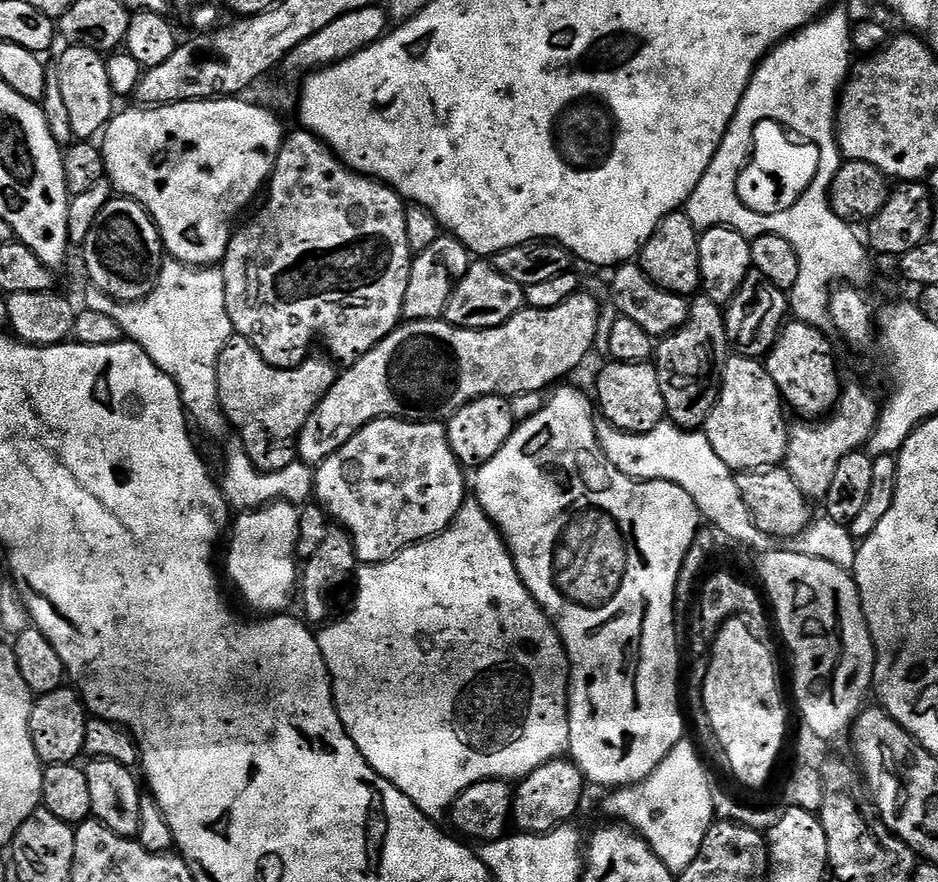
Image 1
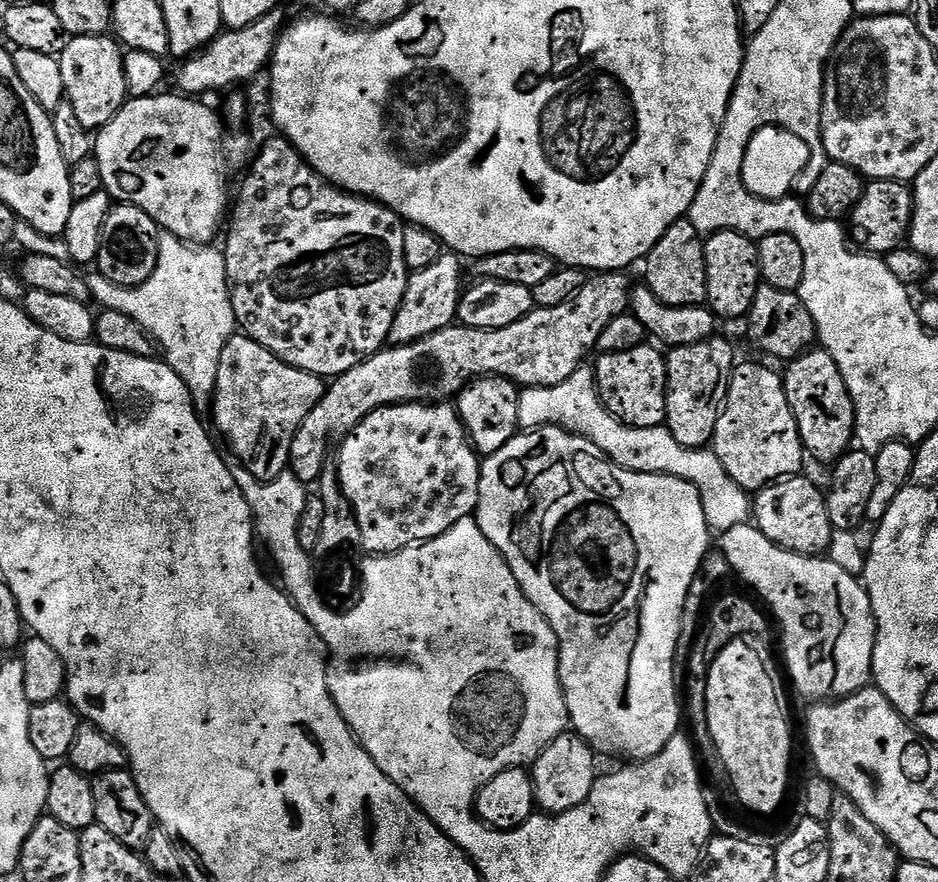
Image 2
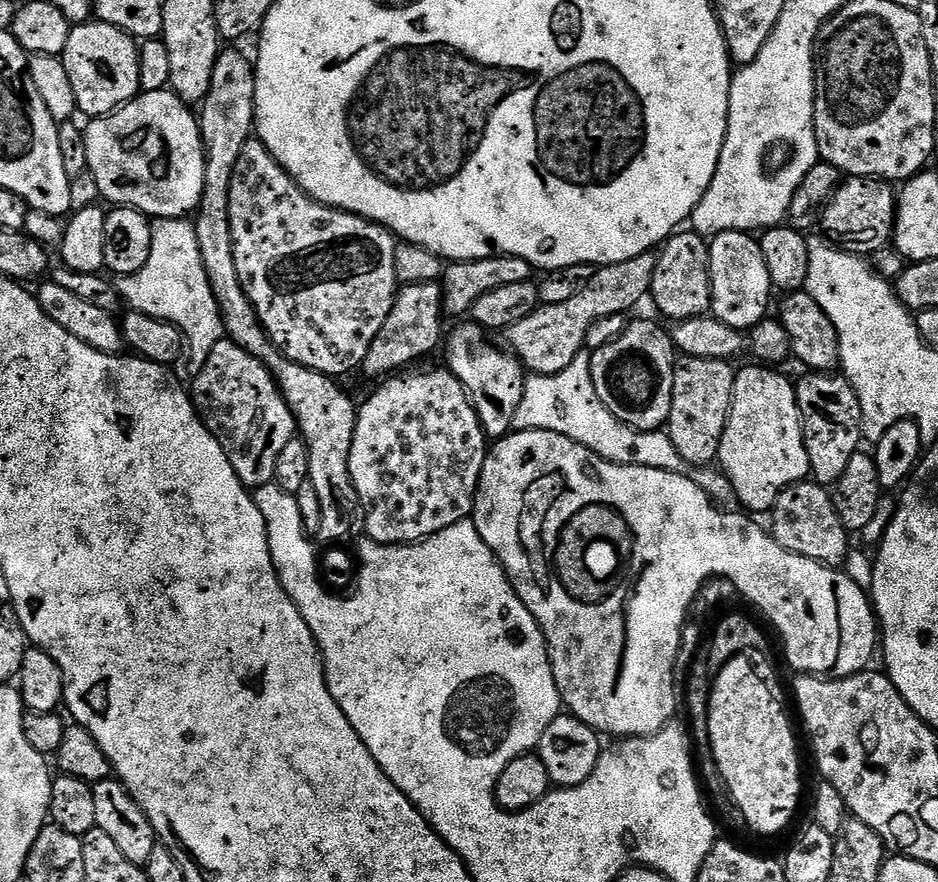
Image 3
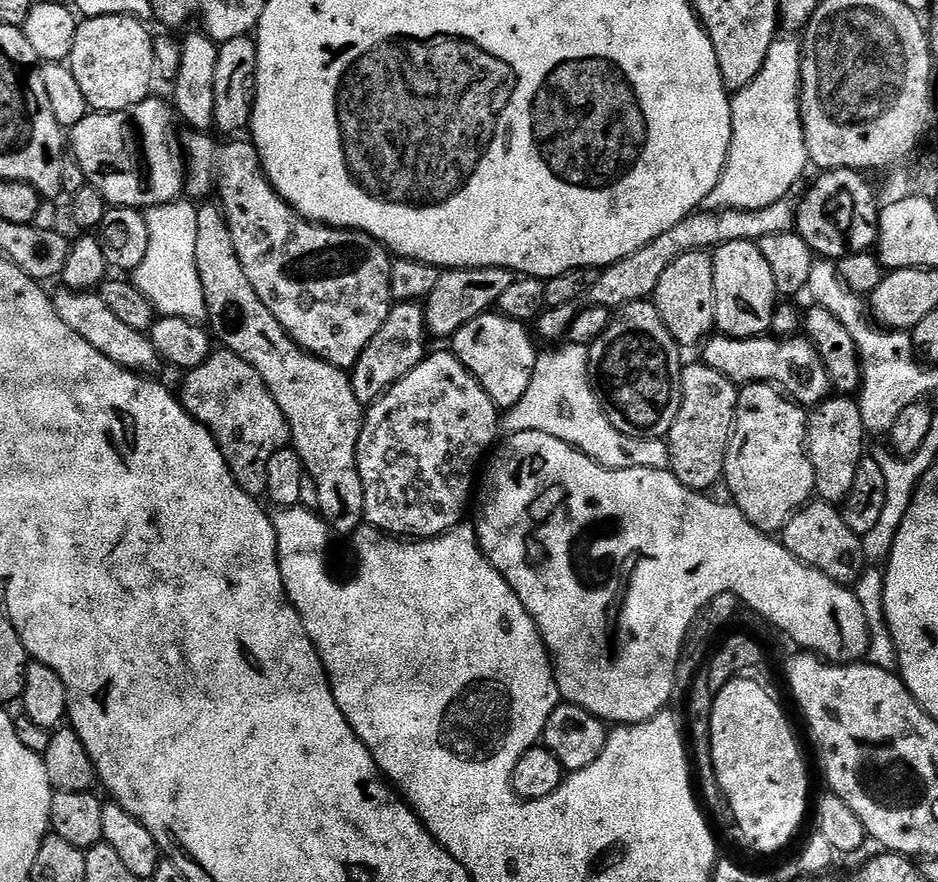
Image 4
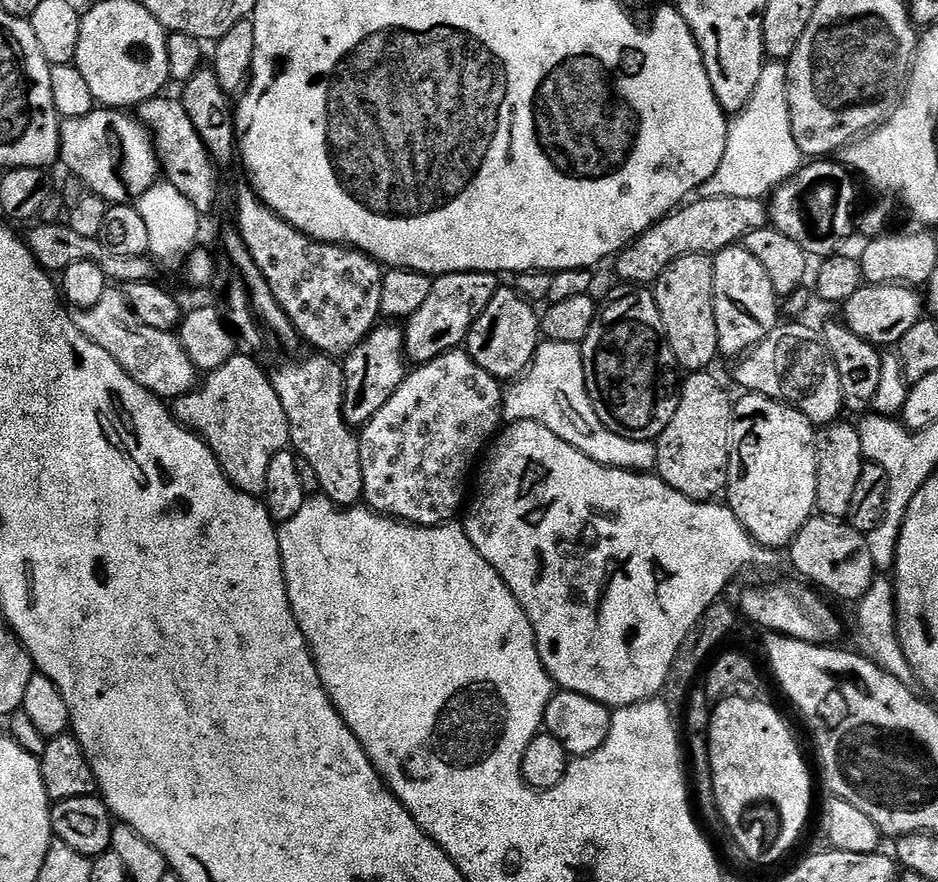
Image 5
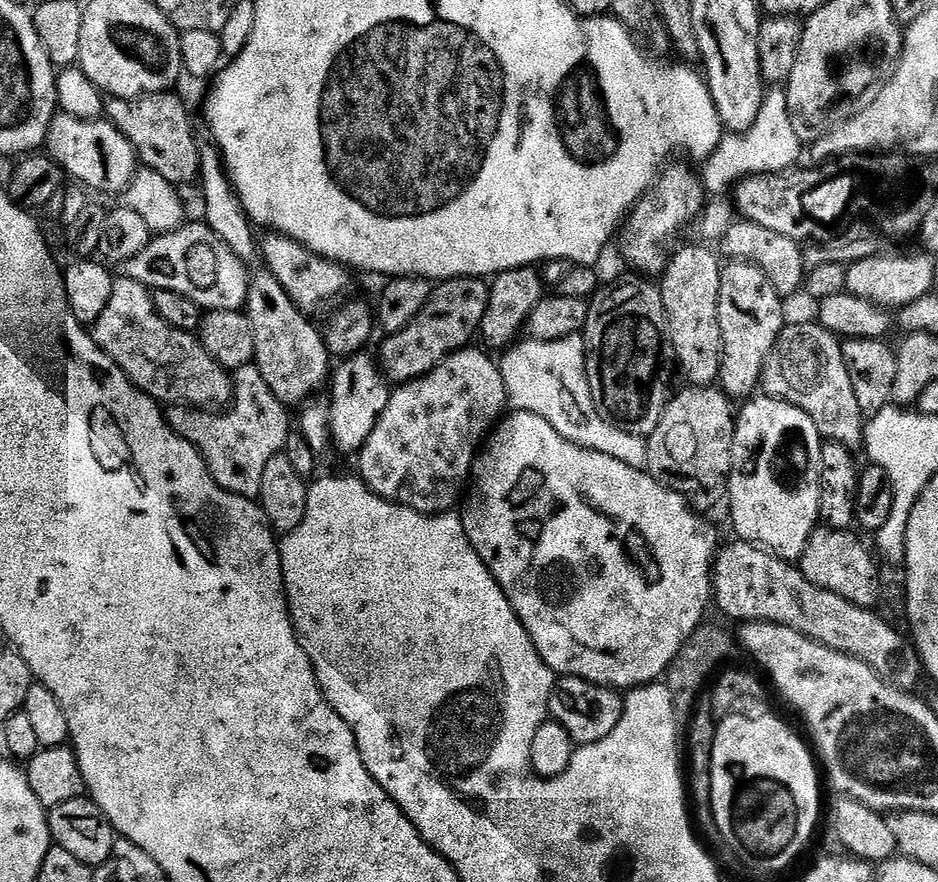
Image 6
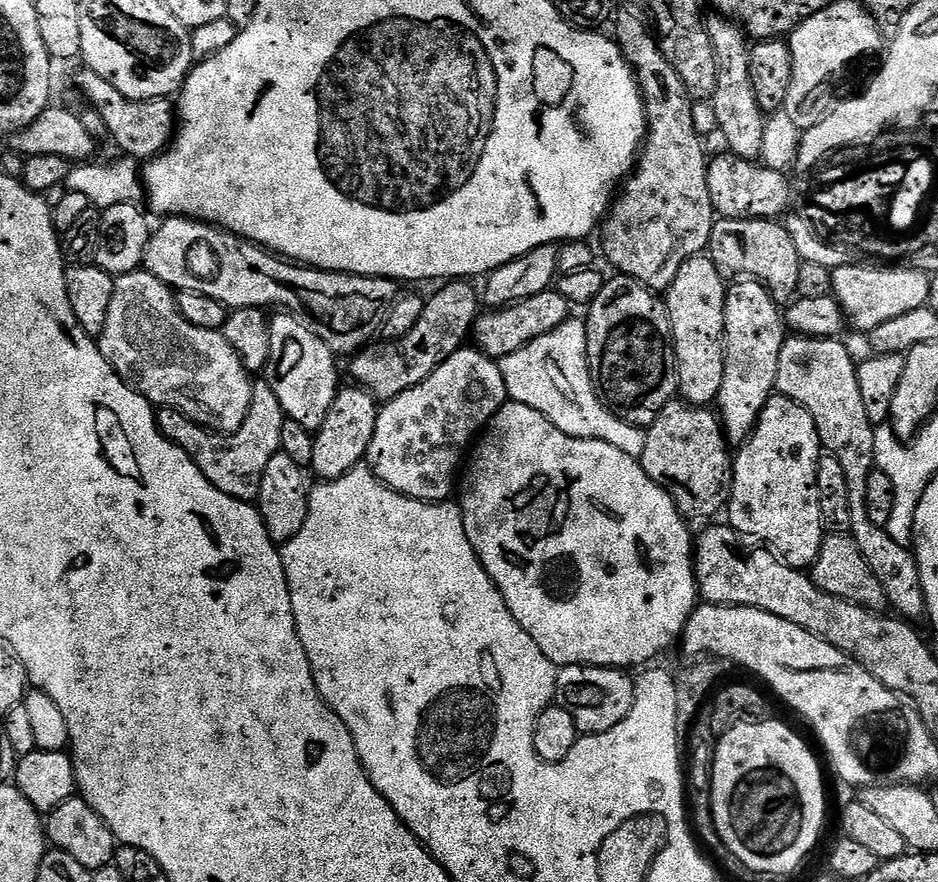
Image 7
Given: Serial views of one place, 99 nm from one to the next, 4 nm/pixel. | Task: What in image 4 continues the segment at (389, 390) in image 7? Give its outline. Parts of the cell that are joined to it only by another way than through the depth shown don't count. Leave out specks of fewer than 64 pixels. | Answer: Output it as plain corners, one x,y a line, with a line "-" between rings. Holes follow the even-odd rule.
458,268
441,271
438,286
430,290
424,304
424,317
428,323
429,337
451,338
466,322
478,318
482,313
495,309
498,298
510,287
513,273
506,268

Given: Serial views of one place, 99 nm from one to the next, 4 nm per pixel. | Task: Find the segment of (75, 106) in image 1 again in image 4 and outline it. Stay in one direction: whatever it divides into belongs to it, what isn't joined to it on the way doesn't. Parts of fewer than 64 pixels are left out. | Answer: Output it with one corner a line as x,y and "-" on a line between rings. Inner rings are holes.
99,16
77,23
74,50
66,64
94,112
121,112
149,99
154,81
154,39
133,16

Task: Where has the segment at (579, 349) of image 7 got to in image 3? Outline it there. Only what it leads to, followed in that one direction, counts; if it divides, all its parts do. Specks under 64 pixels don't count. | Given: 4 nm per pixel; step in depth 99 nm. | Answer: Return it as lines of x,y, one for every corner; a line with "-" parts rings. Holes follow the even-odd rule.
591,351
580,352
558,374
549,376
529,375
524,382
522,403
518,406
518,414
514,414
513,429
531,430
541,428
554,434
562,434
598,454
611,464
622,466
646,466
654,470
667,472
689,471
688,465
674,450
674,442
670,442
667,431
640,432
636,428
626,426
598,398
598,390
594,390
594,382
590,374

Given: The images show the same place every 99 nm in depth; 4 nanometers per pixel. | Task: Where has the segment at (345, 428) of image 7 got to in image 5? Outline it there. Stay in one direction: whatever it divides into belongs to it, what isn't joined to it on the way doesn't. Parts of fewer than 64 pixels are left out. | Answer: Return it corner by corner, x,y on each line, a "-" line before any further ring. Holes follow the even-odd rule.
380,322
371,334
358,345
353,352
343,357
344,397
342,414
353,429
363,429
364,425
386,406
388,399
402,386
406,375
406,357
404,355
404,330
396,322

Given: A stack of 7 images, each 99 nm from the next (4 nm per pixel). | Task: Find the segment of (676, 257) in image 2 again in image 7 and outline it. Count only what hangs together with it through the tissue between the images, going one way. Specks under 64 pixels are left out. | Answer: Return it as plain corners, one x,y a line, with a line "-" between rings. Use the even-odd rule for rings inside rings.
701,254
682,262
678,278
666,293
668,317
672,327
672,342
676,346
676,383
678,392
687,403
697,406
716,404
722,390
724,373
724,307
726,281
718,274
712,257

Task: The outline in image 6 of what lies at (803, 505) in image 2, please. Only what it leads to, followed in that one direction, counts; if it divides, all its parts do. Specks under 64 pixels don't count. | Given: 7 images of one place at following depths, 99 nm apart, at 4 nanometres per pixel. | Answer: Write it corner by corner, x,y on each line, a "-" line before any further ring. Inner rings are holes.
817,526
814,534
810,534
810,542
806,542
798,567
806,582
814,582
814,586
830,590
830,594
838,594
838,598
846,598
846,602
854,602
854,606
875,609
880,600
878,560
873,549
868,549
854,533
847,528

